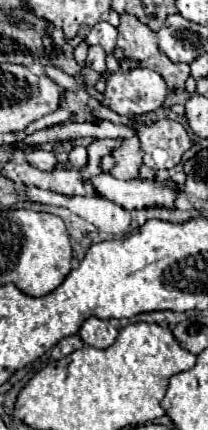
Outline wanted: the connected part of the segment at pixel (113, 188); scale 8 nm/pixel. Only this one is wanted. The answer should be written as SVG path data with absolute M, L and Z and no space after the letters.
M101 172L89 182L101 198L127 210L153 204L171 206L179 194L179 188L171 180L117 180Z

